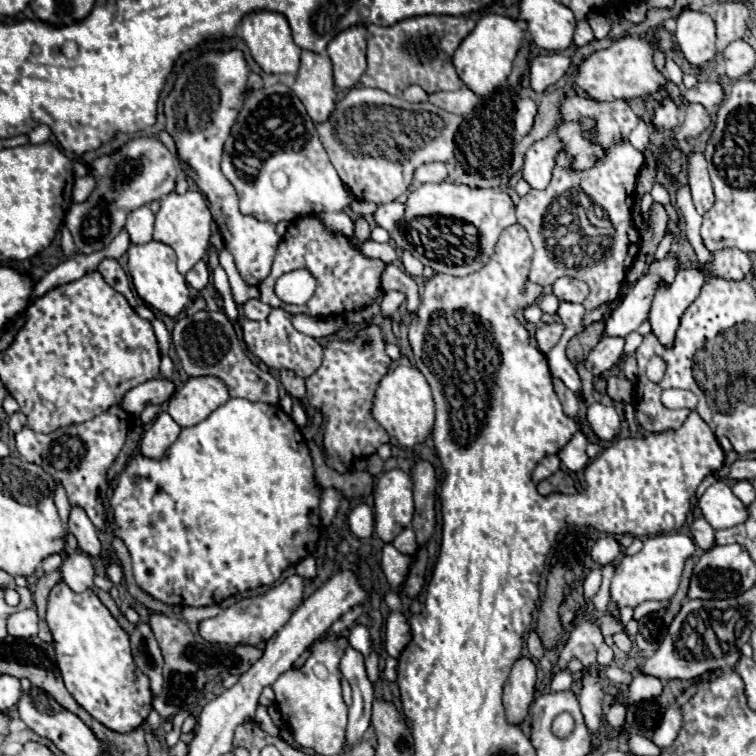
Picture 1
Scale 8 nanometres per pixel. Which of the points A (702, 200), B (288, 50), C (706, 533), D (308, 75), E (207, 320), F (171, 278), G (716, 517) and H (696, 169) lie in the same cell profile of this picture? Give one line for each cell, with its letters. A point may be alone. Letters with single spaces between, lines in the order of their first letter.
A H
B
C
D
E
F
G

